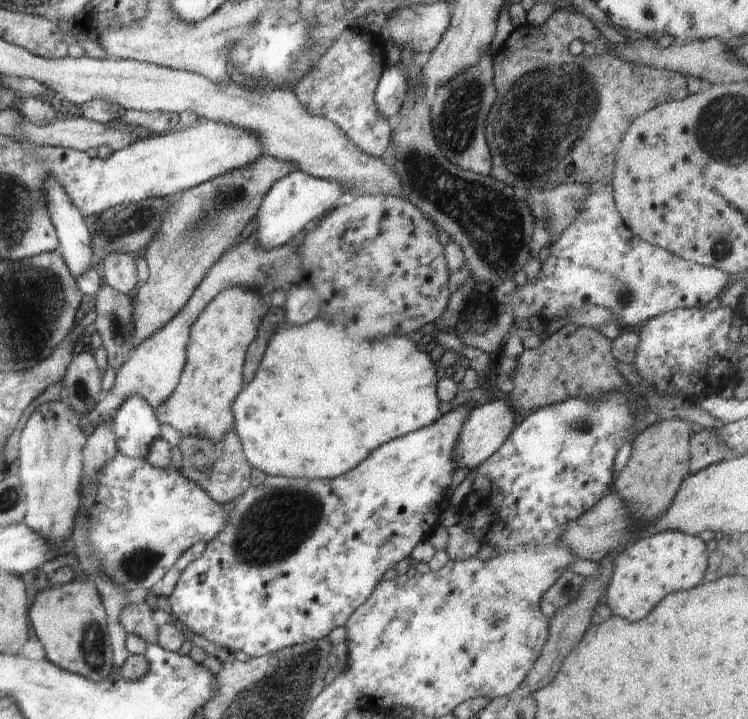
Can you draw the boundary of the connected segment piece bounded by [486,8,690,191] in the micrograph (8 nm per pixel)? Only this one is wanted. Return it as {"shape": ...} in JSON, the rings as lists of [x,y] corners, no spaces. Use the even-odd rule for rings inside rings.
{"shape":[[[562,8],[562,10],[554,10],[548,17],[548,20],[540,26],[532,26],[532,24],[525,23],[517,28],[513,28],[512,33],[504,42],[502,48],[500,48],[493,57],[494,63],[494,76],[492,78],[492,84],[496,86],[498,90],[498,98],[490,110],[490,116],[486,120],[486,140],[488,140],[488,146],[490,146],[490,152],[492,152],[492,178],[504,182],[504,184],[510,184],[510,186],[522,186],[522,188],[532,188],[532,186],[544,186],[543,191],[548,190],[548,186],[560,186],[560,184],[574,184],[574,185],[588,185],[591,184],[612,184],[612,178],[614,178],[614,160],[616,160],[616,148],[622,140],[622,136],[628,132],[630,124],[634,118],[646,114],[648,110],[656,108],[659,104],[664,104],[669,100],[682,100],[690,94],[688,91],[688,84],[686,82],[686,75],[679,72],[669,70],[658,70],[658,68],[652,68],[652,66],[640,66],[640,64],[632,64],[632,62],[626,62],[624,58],[607,52],[606,54],[592,54],[590,56],[584,56],[583,54],[572,55],[568,50],[568,46],[572,40],[582,40],[585,44],[588,42],[604,42],[605,37],[601,34],[596,26],[580,13],[574,12],[574,10],[568,10],[568,8]],[[536,126],[538,126],[538,144],[536,144]],[[532,170],[532,176],[510,176],[510,174],[524,174],[524,172],[530,172]]]}

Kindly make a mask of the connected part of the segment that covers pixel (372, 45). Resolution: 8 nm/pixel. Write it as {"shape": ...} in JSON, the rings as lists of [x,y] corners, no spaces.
{"shape":[[[348,27],[328,50],[317,51],[312,66],[304,65],[305,71],[298,75],[292,90],[305,110],[334,122],[362,152],[376,158],[389,153],[392,138],[389,118],[380,114],[374,102],[378,81],[386,69],[386,45],[383,36],[368,27]]]}

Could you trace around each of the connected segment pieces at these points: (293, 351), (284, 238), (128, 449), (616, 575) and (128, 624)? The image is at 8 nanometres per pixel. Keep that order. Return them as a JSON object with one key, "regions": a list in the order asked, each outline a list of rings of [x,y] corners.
{"regions":[[[[318,317],[306,324],[292,326],[284,324],[276,330],[274,338],[268,344],[268,350],[264,354],[264,360],[260,368],[256,370],[254,378],[242,388],[242,392],[232,402],[233,427],[237,432],[246,460],[252,467],[265,472],[268,476],[283,476],[284,478],[309,478],[326,480],[326,478],[338,478],[344,476],[348,470],[356,468],[360,462],[364,462],[373,450],[382,444],[390,442],[392,438],[403,437],[405,434],[430,426],[436,422],[440,413],[440,400],[436,392],[438,372],[432,362],[432,358],[422,349],[416,348],[416,343],[409,335],[384,336],[380,340],[354,339],[348,334],[347,322],[332,322],[325,317]]],[[[293,169],[284,178],[272,183],[262,202],[258,204],[256,217],[258,242],[264,248],[276,248],[290,244],[294,236],[300,235],[310,224],[318,221],[324,213],[346,199],[346,186],[336,180],[322,180],[308,176],[304,171]]],[[[130,396],[112,418],[118,451],[136,460],[146,460],[150,444],[160,438],[160,424],[153,408],[142,396]]],[[[665,530],[640,538],[616,554],[612,576],[606,588],[606,604],[614,614],[638,622],[644,618],[664,596],[680,590],[687,591],[706,579],[710,553],[699,536]]],[[[129,602],[120,612],[120,624],[126,632],[143,638],[150,647],[153,647],[158,644],[158,626],[152,619],[153,614],[154,610],[146,602]]]]}

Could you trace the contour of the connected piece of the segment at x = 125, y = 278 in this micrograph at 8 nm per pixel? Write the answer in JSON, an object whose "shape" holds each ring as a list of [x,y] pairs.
{"shape":[[[112,252],[104,258],[104,264],[100,267],[103,282],[122,294],[138,286],[138,276],[135,256],[131,254],[118,254]]]}

